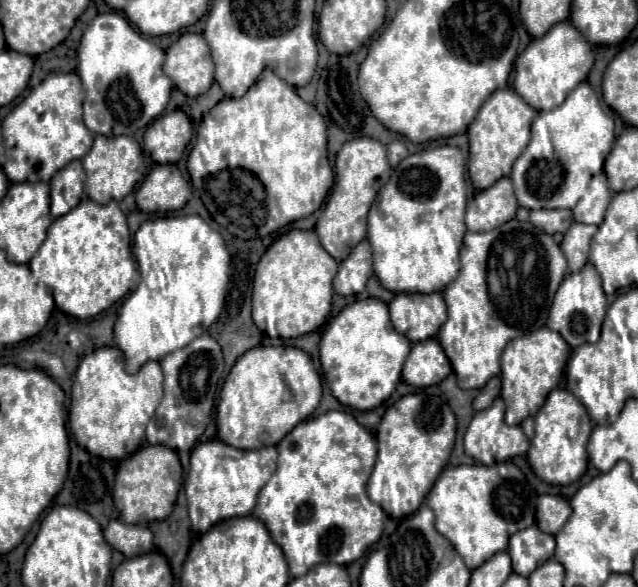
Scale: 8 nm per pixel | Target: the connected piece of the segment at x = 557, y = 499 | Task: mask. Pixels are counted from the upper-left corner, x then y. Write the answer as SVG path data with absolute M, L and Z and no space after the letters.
M545 494L537 498L537 526L541 532L557 534L569 516L571 508L563 496Z

